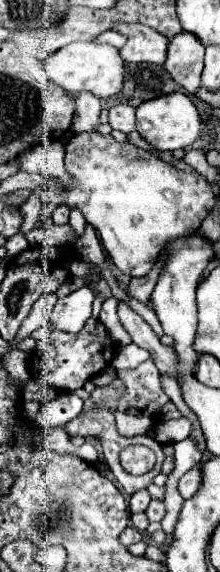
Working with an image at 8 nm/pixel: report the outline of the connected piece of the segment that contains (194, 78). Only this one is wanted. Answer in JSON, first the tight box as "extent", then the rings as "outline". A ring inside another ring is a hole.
{"extent":[164,31,204,95],"outline":[[[182,31],[170,39],[164,69],[168,69],[172,79],[178,85],[182,85],[188,95],[196,93],[200,85],[202,67],[204,67],[204,45],[194,33]]]}

